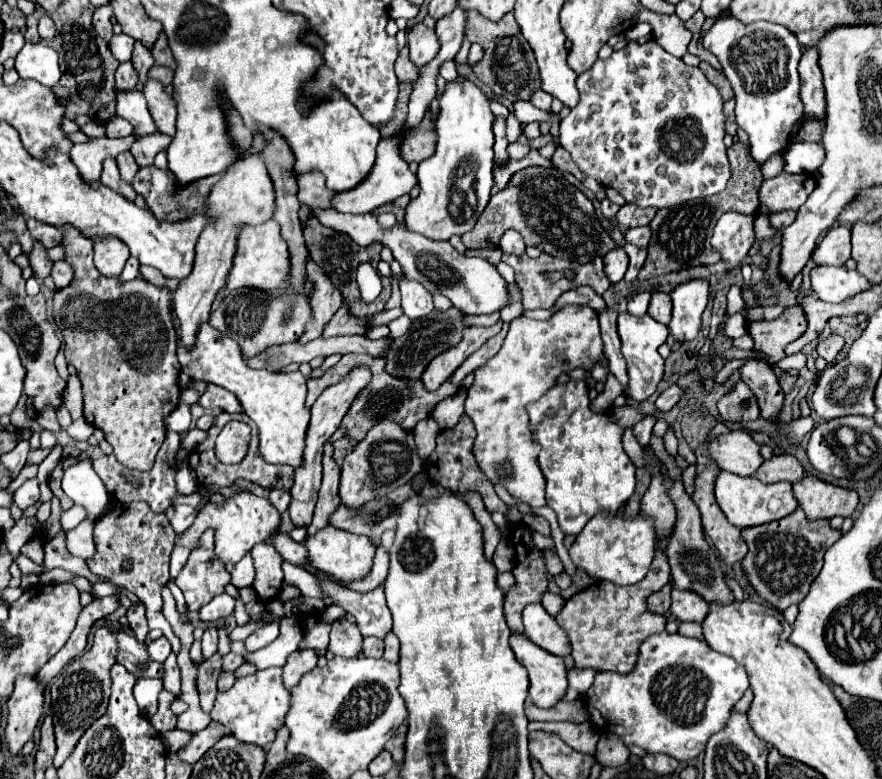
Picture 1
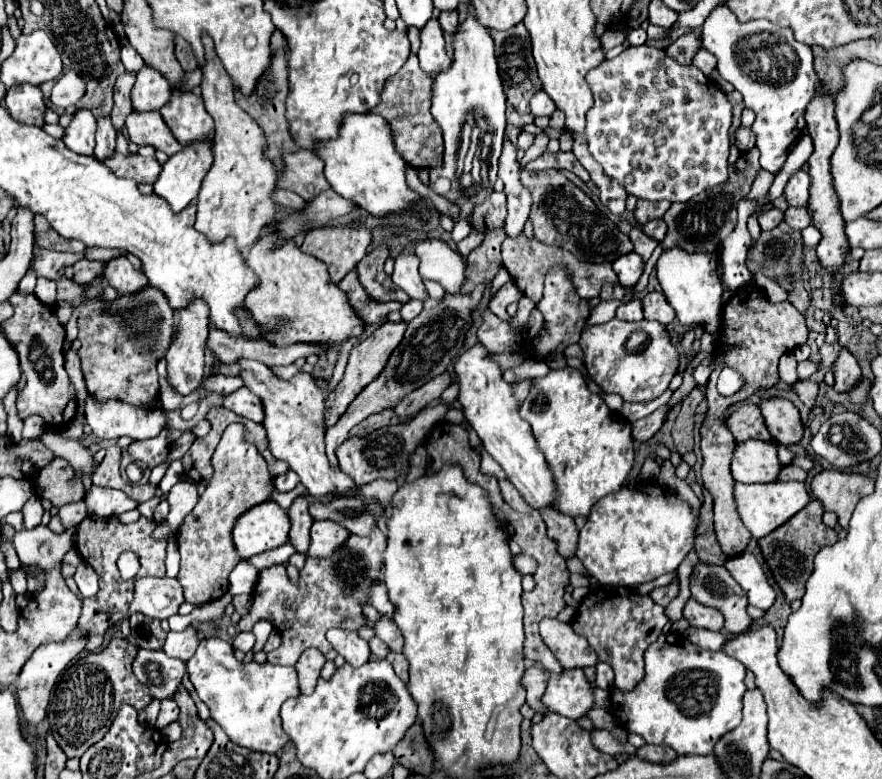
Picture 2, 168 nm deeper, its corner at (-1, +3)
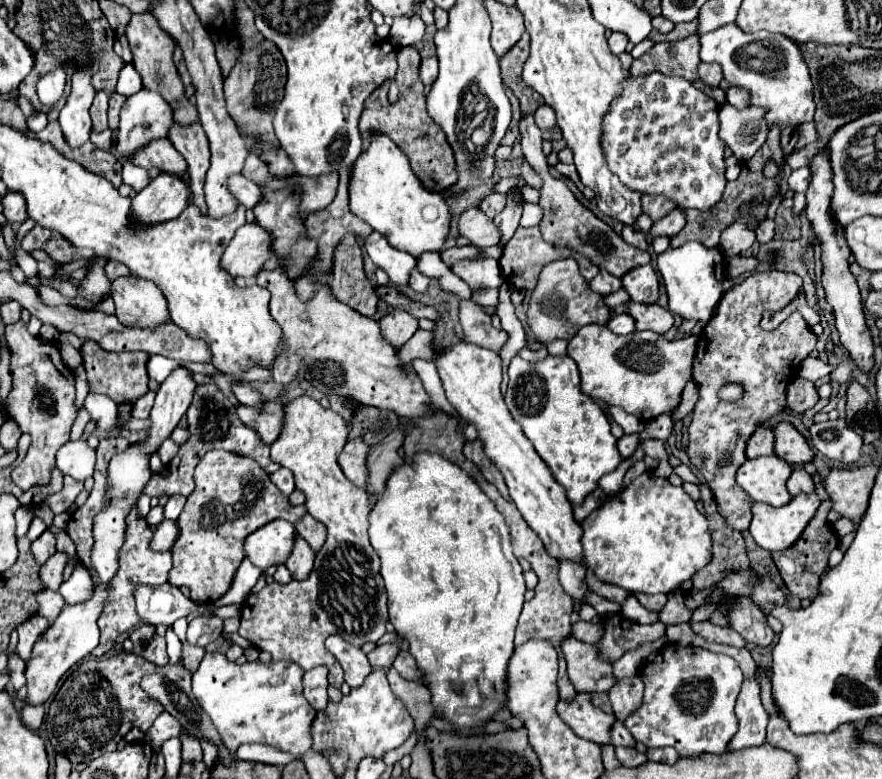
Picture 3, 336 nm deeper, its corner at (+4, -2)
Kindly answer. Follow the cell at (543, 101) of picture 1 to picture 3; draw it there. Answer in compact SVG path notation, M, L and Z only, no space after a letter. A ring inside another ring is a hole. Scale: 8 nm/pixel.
M542 104L534 112L534 120L536 120L536 126L540 130L548 130L548 128L552 128L556 124L556 116L554 116L554 112L552 112L552 108L548 104Z

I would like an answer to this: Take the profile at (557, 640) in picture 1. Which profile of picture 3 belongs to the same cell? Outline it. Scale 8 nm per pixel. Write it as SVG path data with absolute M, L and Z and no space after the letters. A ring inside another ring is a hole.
M566 636L562 638L560 648L568 664L568 678L576 690L608 692L612 688L616 682L612 678L612 664L600 660L592 644Z

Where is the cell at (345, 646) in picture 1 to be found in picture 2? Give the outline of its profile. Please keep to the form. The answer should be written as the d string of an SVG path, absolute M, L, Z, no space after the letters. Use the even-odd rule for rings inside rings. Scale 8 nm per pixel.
M329 629L327 639L333 645L333 649L345 657L345 661L353 667L361 667L369 661L371 651L367 641L363 641L355 631L343 631L343 629Z

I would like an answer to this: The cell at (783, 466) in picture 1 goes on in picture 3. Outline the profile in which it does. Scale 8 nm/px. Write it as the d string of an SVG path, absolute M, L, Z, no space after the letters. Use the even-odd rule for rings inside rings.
M794 470L794 472L792 472L792 476L788 478L786 486L788 486L790 496L802 494L802 492L812 492L812 490L814 490L814 482L812 482L810 474L808 474L808 472L804 472L804 470Z

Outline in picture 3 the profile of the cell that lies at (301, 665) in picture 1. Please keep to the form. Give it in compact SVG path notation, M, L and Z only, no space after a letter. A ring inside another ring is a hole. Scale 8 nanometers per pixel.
M316 666L316 668L304 672L304 678L302 678L304 698L310 702L310 706L314 710L322 710L328 702L328 694L326 694L328 680L326 680L326 676L328 676L326 666Z

